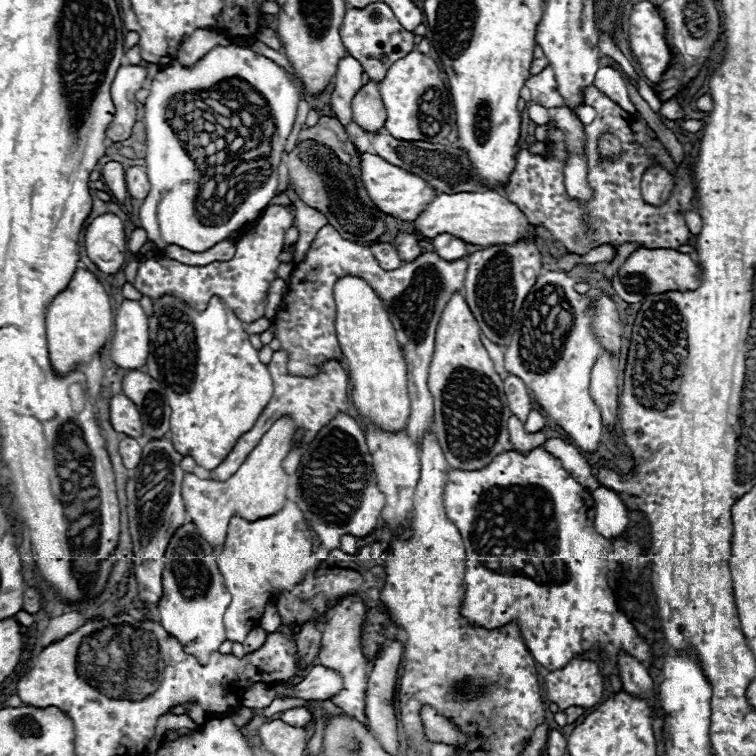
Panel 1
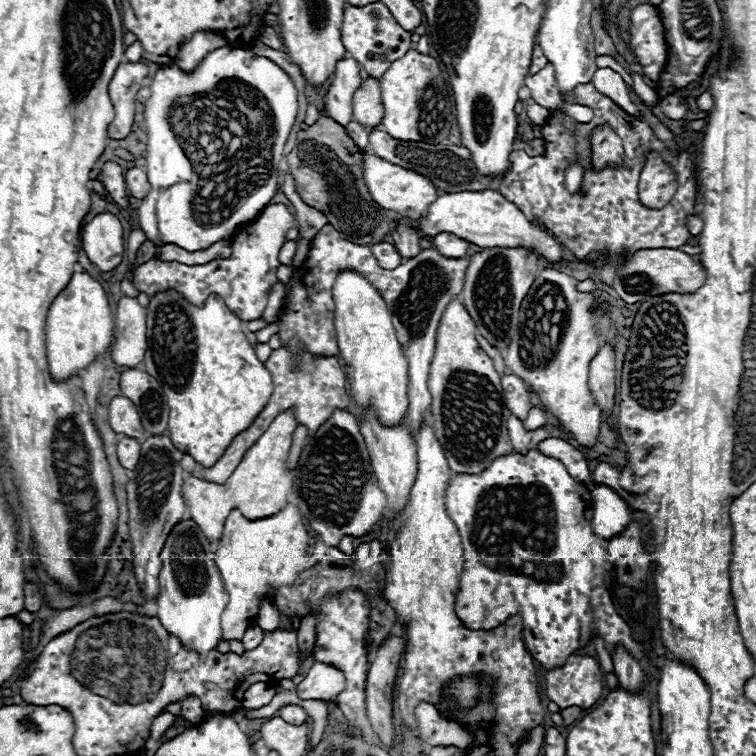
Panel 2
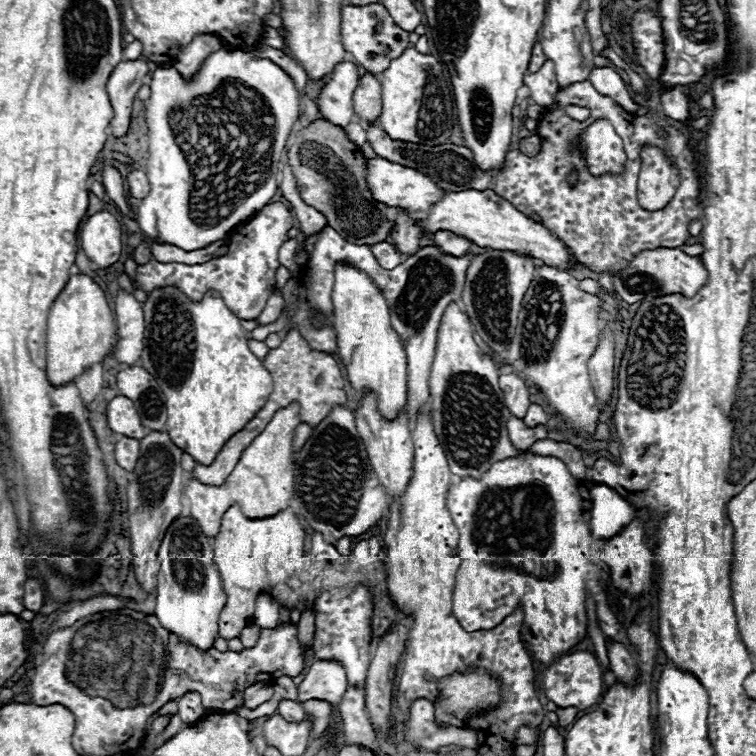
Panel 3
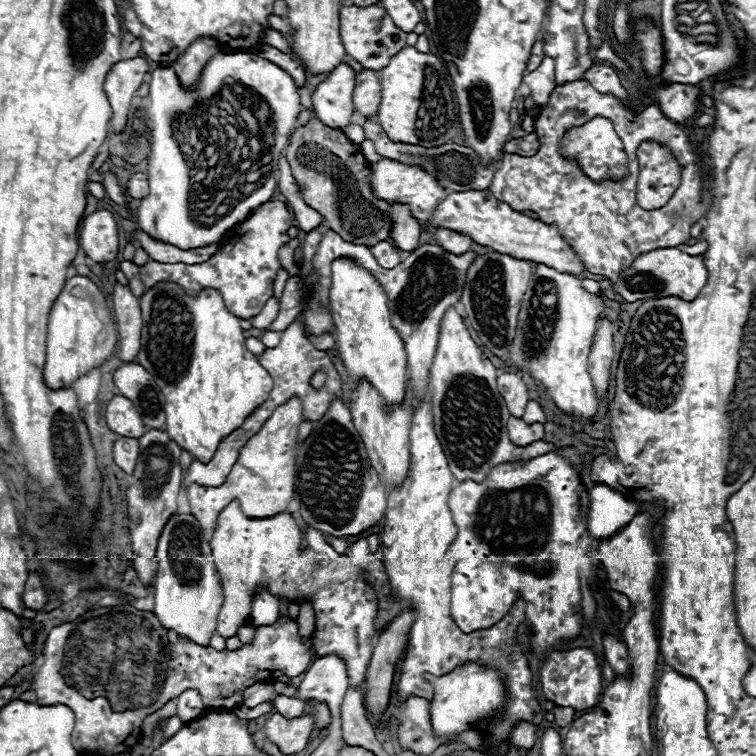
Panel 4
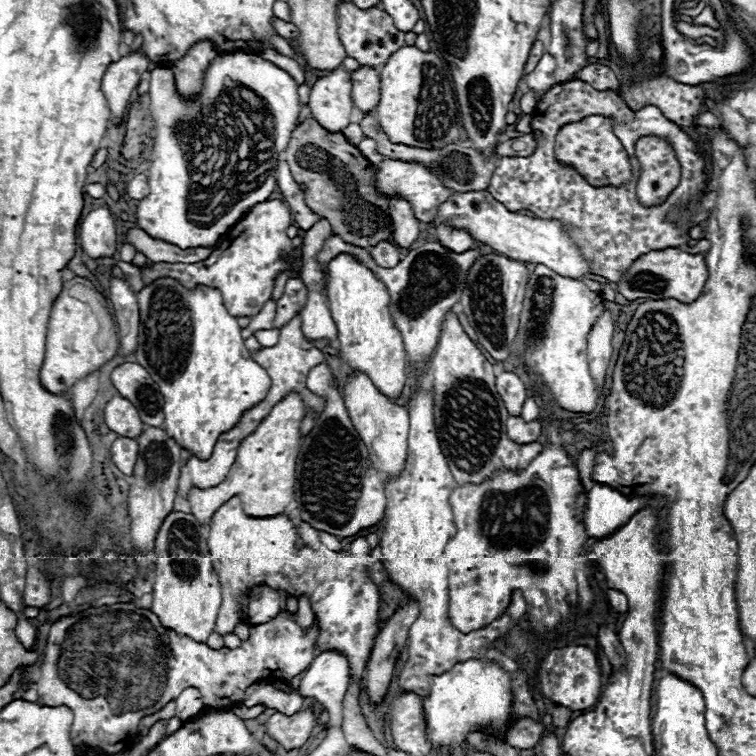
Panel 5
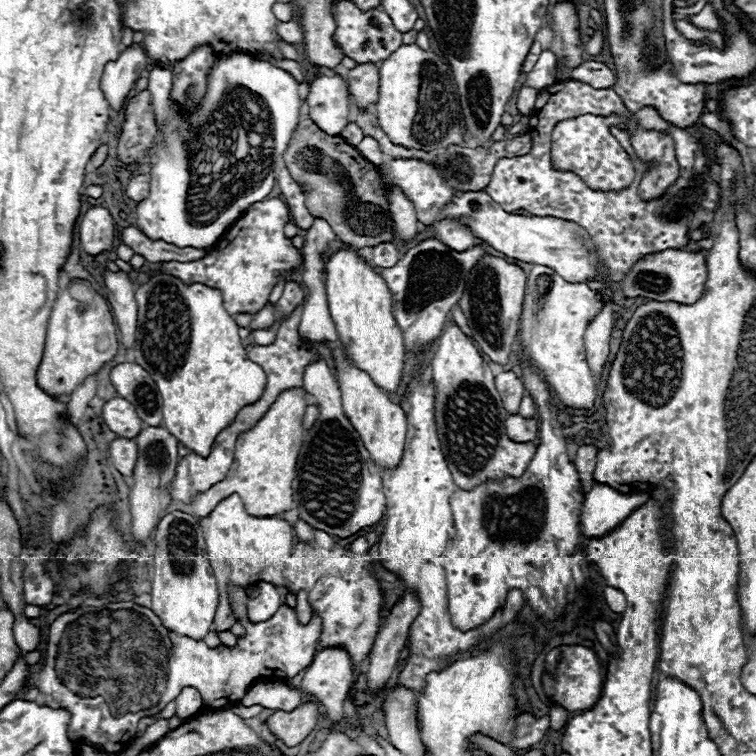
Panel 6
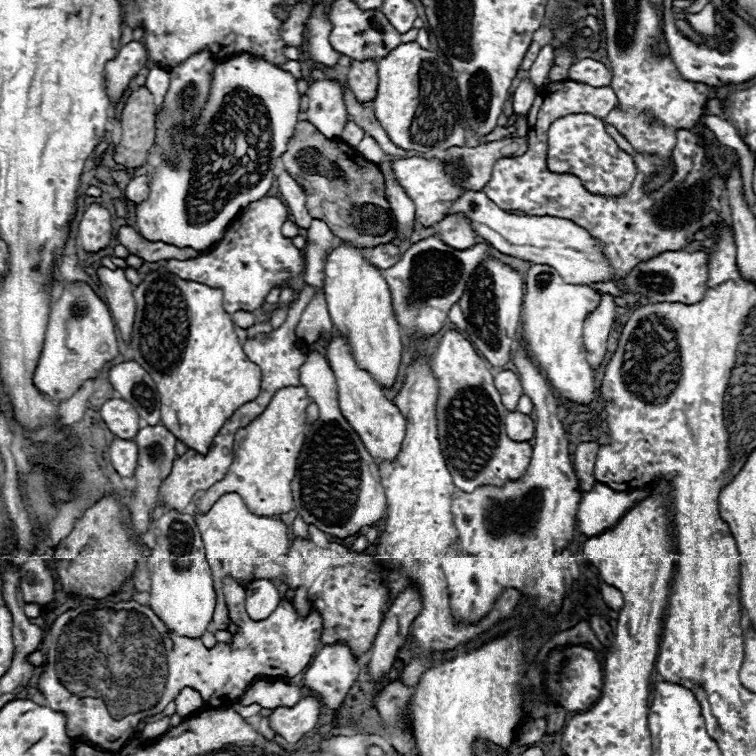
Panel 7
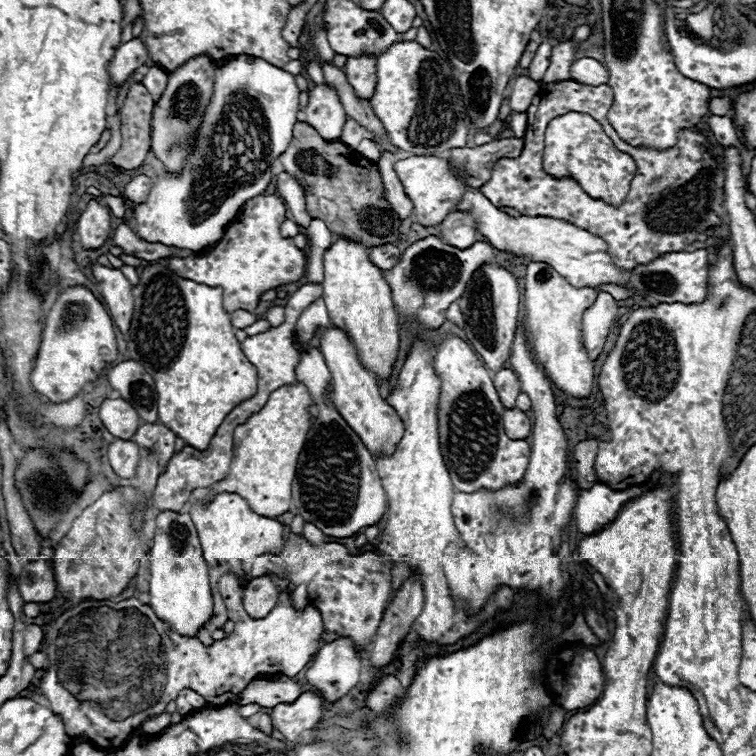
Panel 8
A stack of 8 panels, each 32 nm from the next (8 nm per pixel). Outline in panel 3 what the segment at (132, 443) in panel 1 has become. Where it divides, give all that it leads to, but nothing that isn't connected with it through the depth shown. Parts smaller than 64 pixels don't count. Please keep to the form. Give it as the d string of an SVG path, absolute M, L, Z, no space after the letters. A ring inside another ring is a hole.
M122 436L114 446L114 458L118 466L122 466L126 472L132 472L140 456L140 442L136 438Z

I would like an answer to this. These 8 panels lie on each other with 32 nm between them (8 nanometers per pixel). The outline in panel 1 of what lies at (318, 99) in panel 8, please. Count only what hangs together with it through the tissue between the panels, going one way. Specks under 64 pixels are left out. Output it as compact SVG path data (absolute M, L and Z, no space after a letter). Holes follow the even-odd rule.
M346 56L338 62L330 92L330 110L334 118L346 126L352 120L352 98L362 86L362 66L356 58Z

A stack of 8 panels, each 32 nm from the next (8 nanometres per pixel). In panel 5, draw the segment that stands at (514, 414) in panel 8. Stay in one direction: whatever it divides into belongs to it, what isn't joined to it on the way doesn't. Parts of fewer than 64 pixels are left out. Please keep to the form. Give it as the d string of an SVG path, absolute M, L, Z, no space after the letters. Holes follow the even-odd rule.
M510 416L506 420L506 430L508 430L508 436L518 442L518 444L528 444L528 442L536 442L540 438L540 420L534 420L534 422L526 422L522 420L520 416Z

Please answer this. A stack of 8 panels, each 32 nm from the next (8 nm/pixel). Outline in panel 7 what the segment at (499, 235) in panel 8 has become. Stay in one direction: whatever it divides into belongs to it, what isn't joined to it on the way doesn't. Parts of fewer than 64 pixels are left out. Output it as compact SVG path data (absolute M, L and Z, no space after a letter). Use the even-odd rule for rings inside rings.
M466 190L454 202L450 214L454 212L466 214L472 220L474 232L482 236L496 250L528 262L548 264L570 284L590 286L596 282L610 282L610 280L620 282L608 258L602 254L604 244L592 238L584 228L576 226L574 222L552 216L514 216L498 208L484 192L472 192L472 190Z

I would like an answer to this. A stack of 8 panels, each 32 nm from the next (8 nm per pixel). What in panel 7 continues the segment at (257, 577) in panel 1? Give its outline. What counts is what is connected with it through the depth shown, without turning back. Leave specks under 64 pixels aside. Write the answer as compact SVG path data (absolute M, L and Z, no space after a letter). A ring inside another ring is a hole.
M224 494L224 496L220 496L206 514L194 512L194 522L196 522L196 526L198 526L198 530L200 530L200 536L202 536L204 556L206 556L206 560L208 560L208 564L210 564L210 572L212 572L212 580L214 580L214 590L216 590L216 608L214 608L214 616L212 616L212 628L216 628L216 630L226 630L226 626L230 624L230 618L228 618L228 608L226 608L226 604L224 604L222 578L224 578L224 576L232 576L232 578L236 578L240 584L252 582L252 580L254 580L252 570L254 570L258 558L268 558L270 562L282 568L282 574L284 574L284 570L286 570L286 576L288 576L288 572L294 572L293 564L286 562L288 526L286 526L284 522L280 522L278 518L266 518L266 516L256 516L256 514L248 512L248 506L244 504L244 500L242 500L238 494Z

